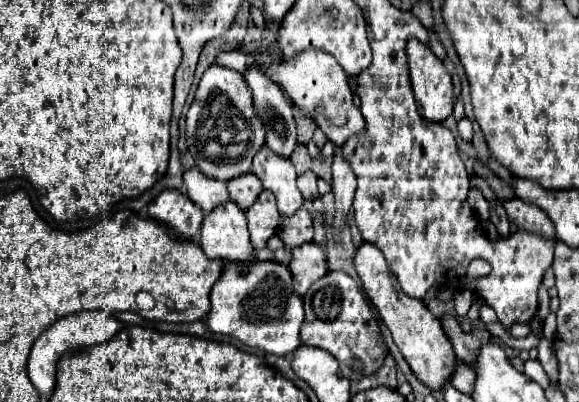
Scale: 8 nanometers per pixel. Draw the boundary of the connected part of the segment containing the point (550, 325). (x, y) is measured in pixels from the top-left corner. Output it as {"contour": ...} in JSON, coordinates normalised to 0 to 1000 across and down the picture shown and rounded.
{"contour":[[[952,776],[938,803],[940,836],[955,848],[957,838],[960,838],[962,821],[960,816],[962,816],[960,779]]]}

